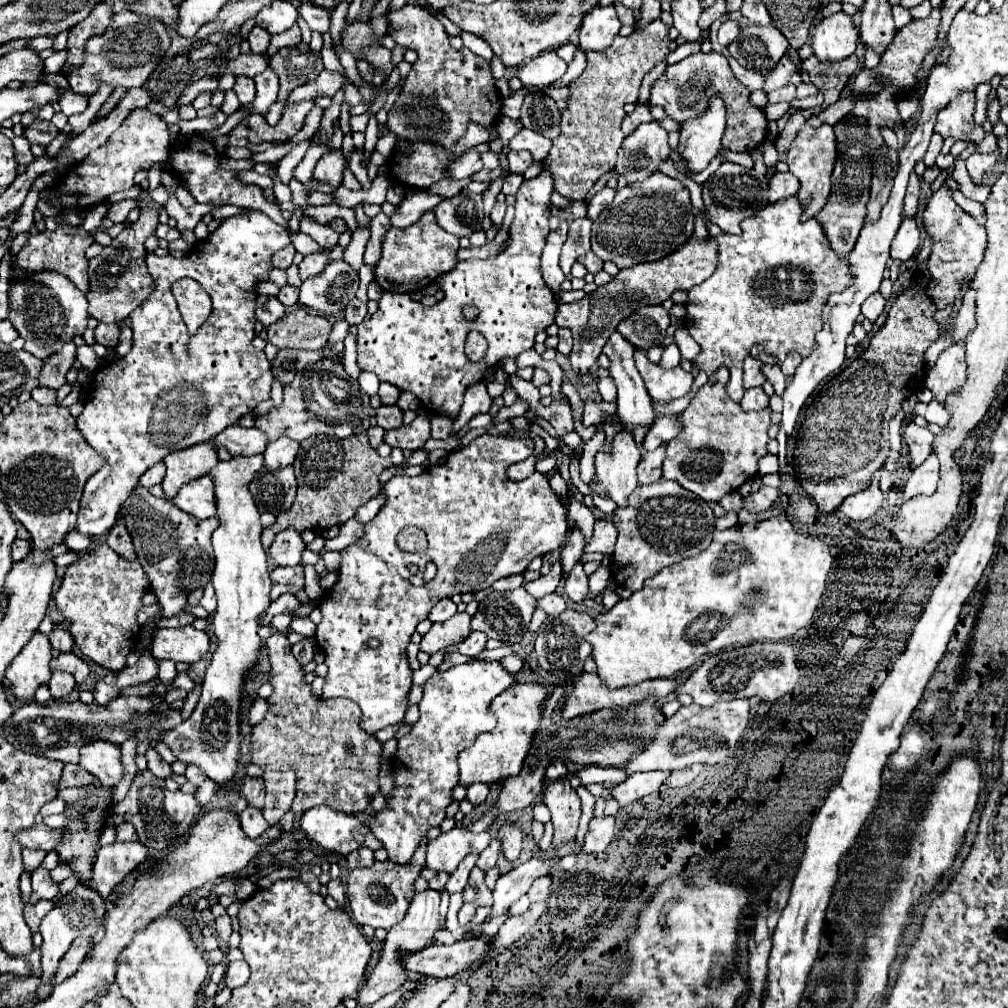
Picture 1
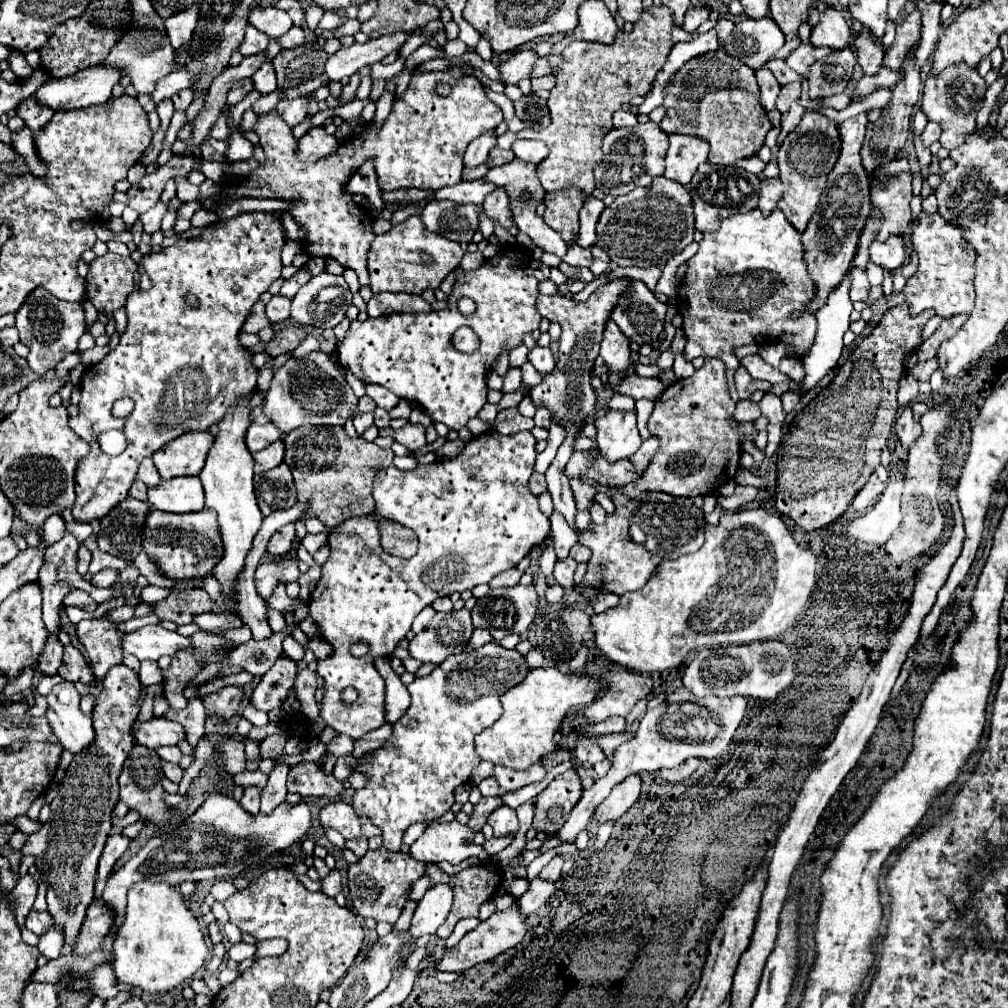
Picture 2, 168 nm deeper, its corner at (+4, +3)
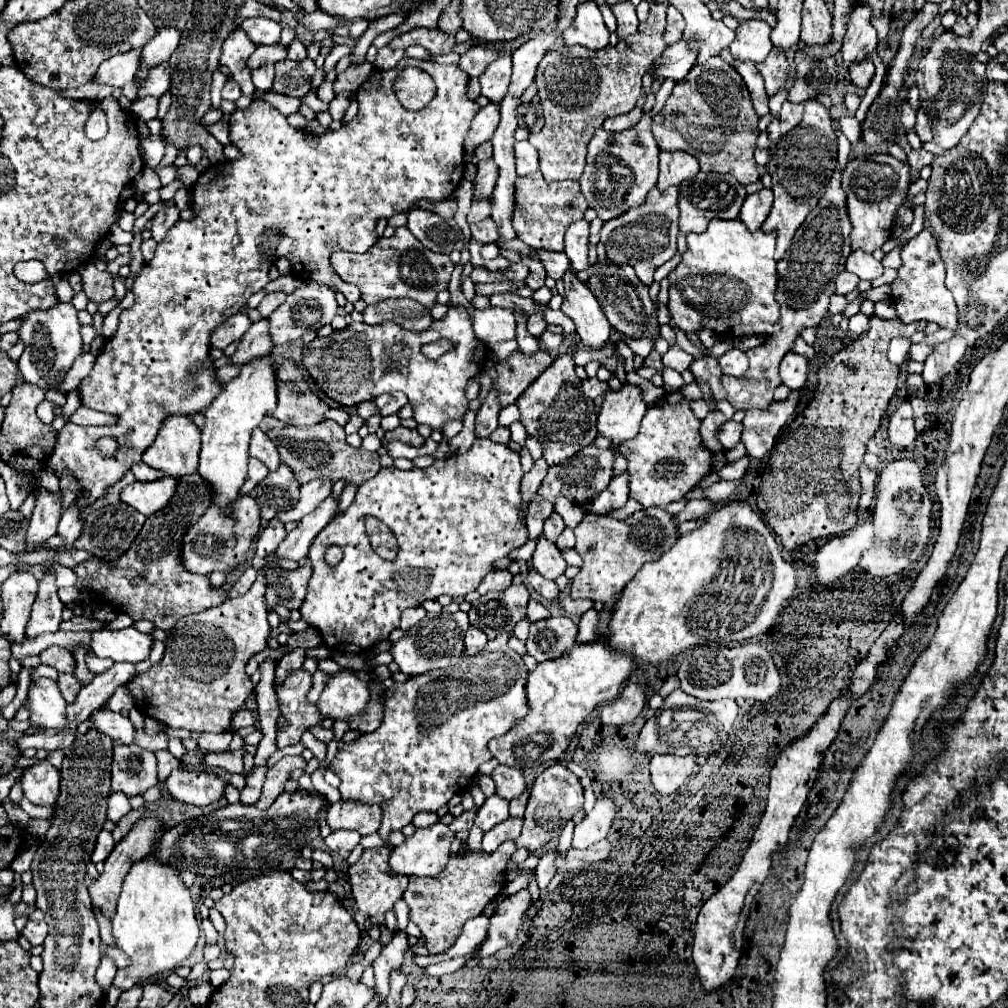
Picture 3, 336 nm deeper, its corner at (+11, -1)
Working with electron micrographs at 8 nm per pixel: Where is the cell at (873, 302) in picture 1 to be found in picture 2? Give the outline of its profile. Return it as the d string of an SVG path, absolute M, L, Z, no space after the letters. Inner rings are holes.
M853 269L851 271L851 287L849 287L849 295L851 295L851 301L865 301L867 299L867 293L869 293L869 279L865 275L863 269Z

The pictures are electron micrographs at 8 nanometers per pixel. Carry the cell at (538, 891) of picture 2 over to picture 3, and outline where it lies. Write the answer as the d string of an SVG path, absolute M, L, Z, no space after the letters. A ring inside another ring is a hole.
M548 851L540 857L540 863L536 867L536 881L538 881L538 887L540 891L544 891L548 887L548 883L552 881L554 873L556 873L556 867L554 867L554 857L556 857L556 851Z

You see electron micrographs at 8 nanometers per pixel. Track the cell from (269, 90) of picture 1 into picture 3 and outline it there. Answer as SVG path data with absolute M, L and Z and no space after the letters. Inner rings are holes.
M262 65L260 69L252 71L252 81L258 91L268 91L274 79L274 65Z

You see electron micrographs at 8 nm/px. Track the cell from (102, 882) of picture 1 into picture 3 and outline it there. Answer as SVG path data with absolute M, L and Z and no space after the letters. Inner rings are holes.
M100 831L100 839L96 839L96 847L92 853L92 863L102 863L114 849L116 841L112 839L112 833L108 831Z

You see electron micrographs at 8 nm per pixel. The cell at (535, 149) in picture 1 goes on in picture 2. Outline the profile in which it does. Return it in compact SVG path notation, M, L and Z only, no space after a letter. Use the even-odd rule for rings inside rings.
M521 139L521 141L515 141L513 143L513 153L521 161L527 161L527 163L535 163L537 165L537 163L541 163L547 157L549 149L547 149L547 145L543 141Z

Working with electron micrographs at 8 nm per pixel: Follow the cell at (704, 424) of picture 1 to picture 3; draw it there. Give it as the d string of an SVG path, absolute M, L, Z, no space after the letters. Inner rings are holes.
M680 391L666 393L648 407L638 435L620 447L620 453L628 457L628 473L632 475L630 497L642 507L666 507L682 499L712 471L712 453L700 439L700 419L694 415L692 403Z

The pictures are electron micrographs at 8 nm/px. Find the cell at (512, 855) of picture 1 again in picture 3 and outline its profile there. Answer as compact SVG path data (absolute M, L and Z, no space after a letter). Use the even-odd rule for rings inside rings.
M492 795L486 799L486 803L478 809L476 813L476 827L480 827L484 833L490 831L492 827L496 827L498 823L506 821L510 815L508 815L508 801L500 799L498 795Z

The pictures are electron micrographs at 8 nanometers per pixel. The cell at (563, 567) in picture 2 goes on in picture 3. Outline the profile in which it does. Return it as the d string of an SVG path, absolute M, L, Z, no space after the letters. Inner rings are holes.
M544 535L538 537L538 545L532 555L532 565L544 579L552 579L552 581L566 571L566 563L562 559L560 549Z

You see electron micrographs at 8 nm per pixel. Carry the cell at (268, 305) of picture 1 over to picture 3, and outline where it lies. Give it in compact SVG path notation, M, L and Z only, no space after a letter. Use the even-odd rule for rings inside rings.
M244 311L232 315L232 319L228 319L228 323L222 323L222 325L212 333L212 347L226 349L232 341L242 339L242 335L248 331L250 325L252 325L252 321L250 321L250 317L248 317Z

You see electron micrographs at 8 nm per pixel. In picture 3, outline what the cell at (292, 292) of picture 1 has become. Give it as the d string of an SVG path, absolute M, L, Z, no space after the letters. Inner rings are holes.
M262 317L260 321L252 323L248 329L248 335L244 335L238 351L232 355L232 363L246 363L254 357L268 355L272 351L274 343L270 339L270 321Z

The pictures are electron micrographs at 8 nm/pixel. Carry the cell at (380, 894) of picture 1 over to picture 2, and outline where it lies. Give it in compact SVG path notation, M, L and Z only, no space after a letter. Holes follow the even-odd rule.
M385 847L377 849L377 851L367 851L355 865L349 867L347 877L349 877L349 895L353 901L355 911L361 917L371 917L375 921L385 921L395 925L395 921L399 919L405 901L409 897L411 885L423 875L425 863L411 859L411 855L397 851L385 851Z

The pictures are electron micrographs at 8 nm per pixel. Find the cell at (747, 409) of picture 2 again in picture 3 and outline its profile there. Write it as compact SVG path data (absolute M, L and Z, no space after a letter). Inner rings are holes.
M726 421L720 429L718 429L718 439L722 443L724 449L732 449L738 441L740 441L740 435L742 435L742 423L738 421Z

